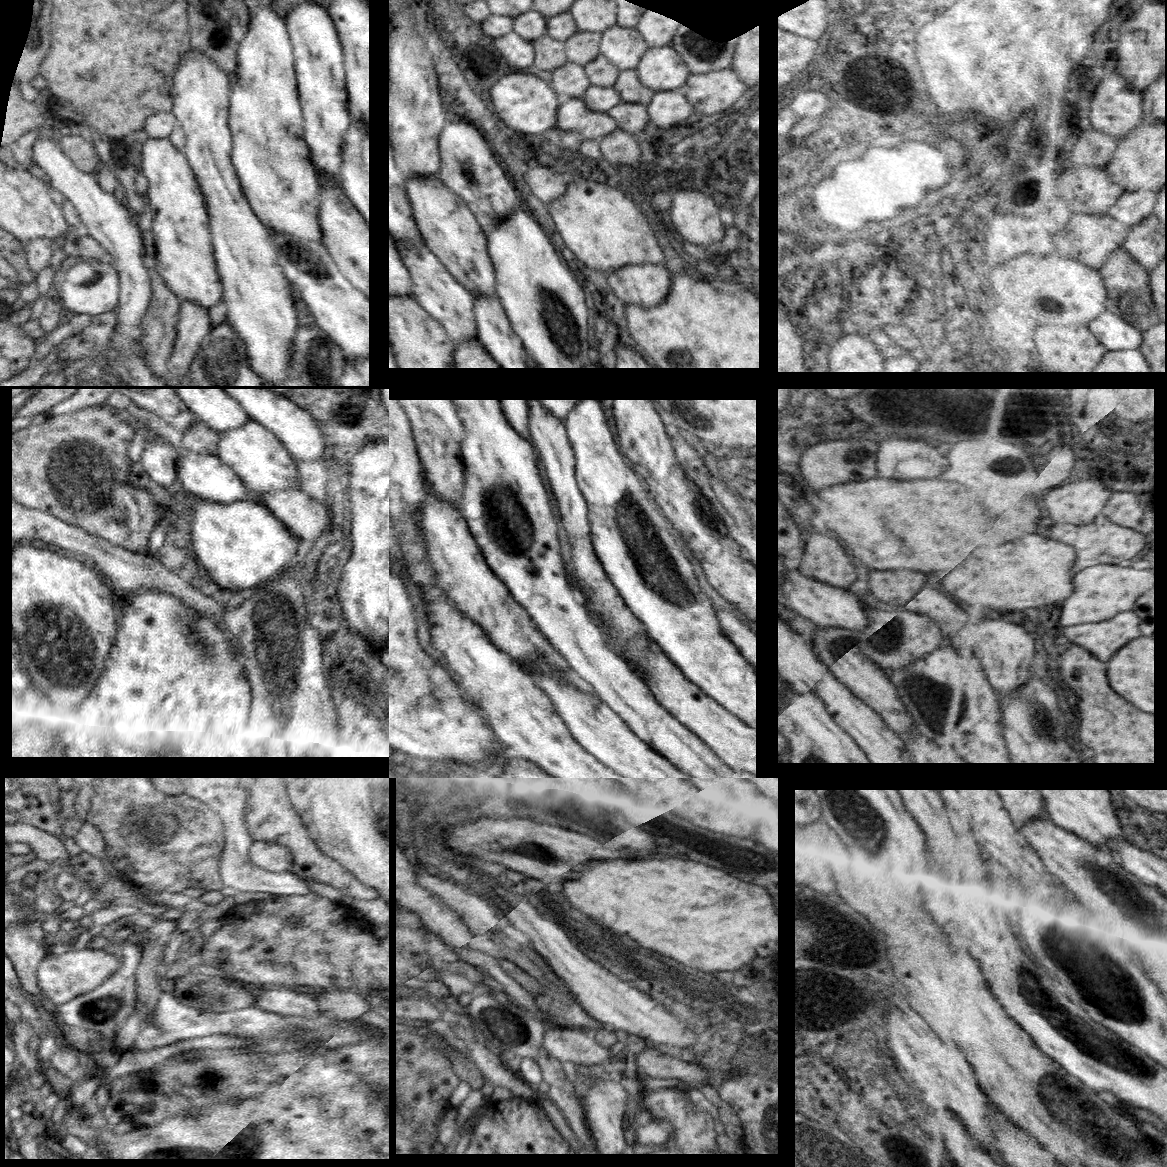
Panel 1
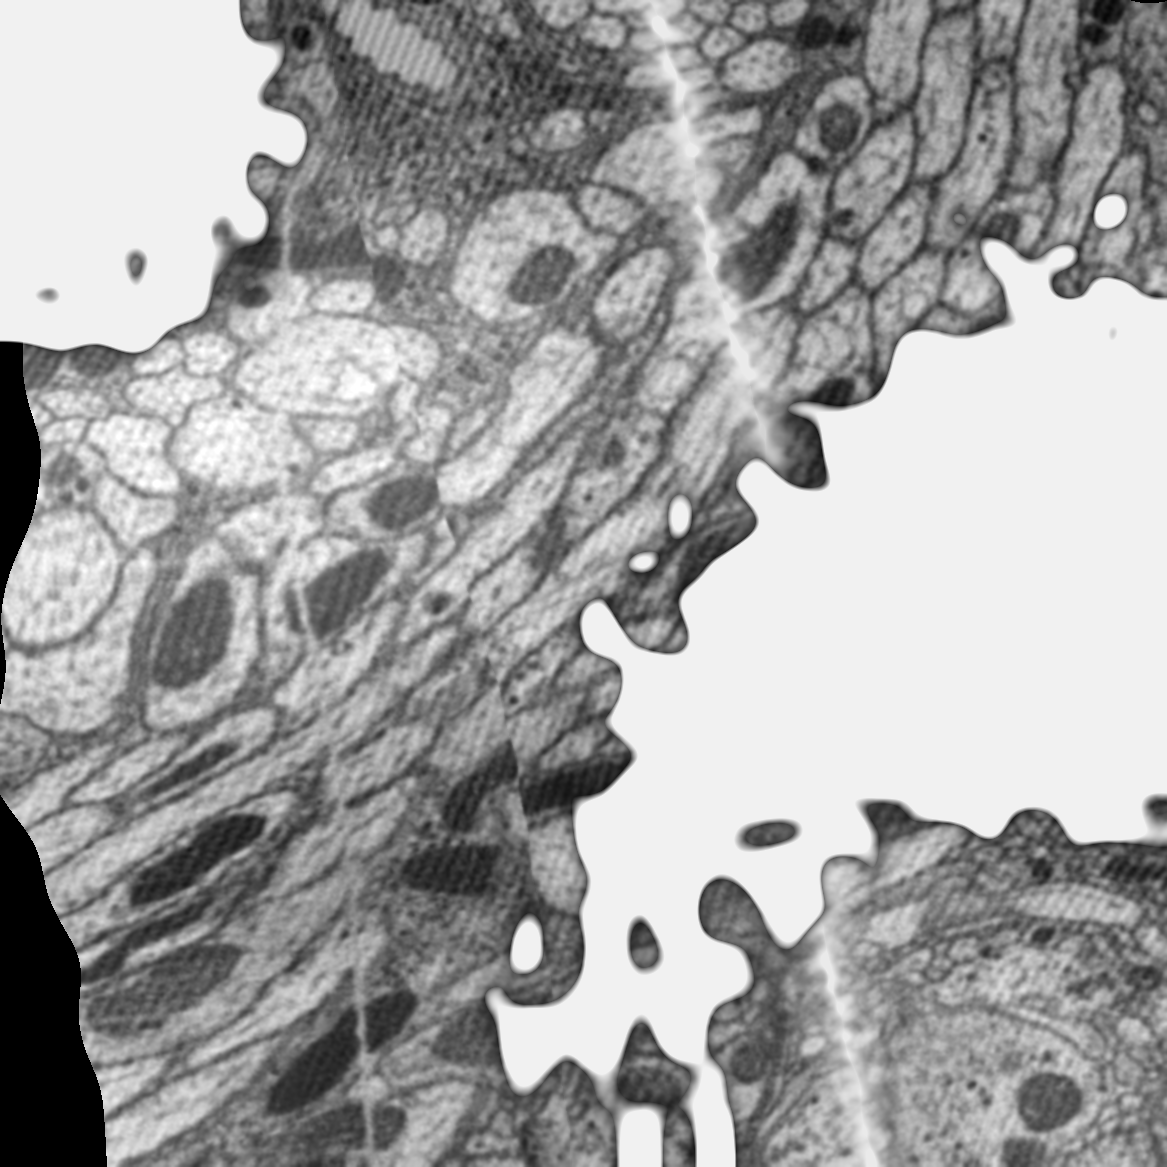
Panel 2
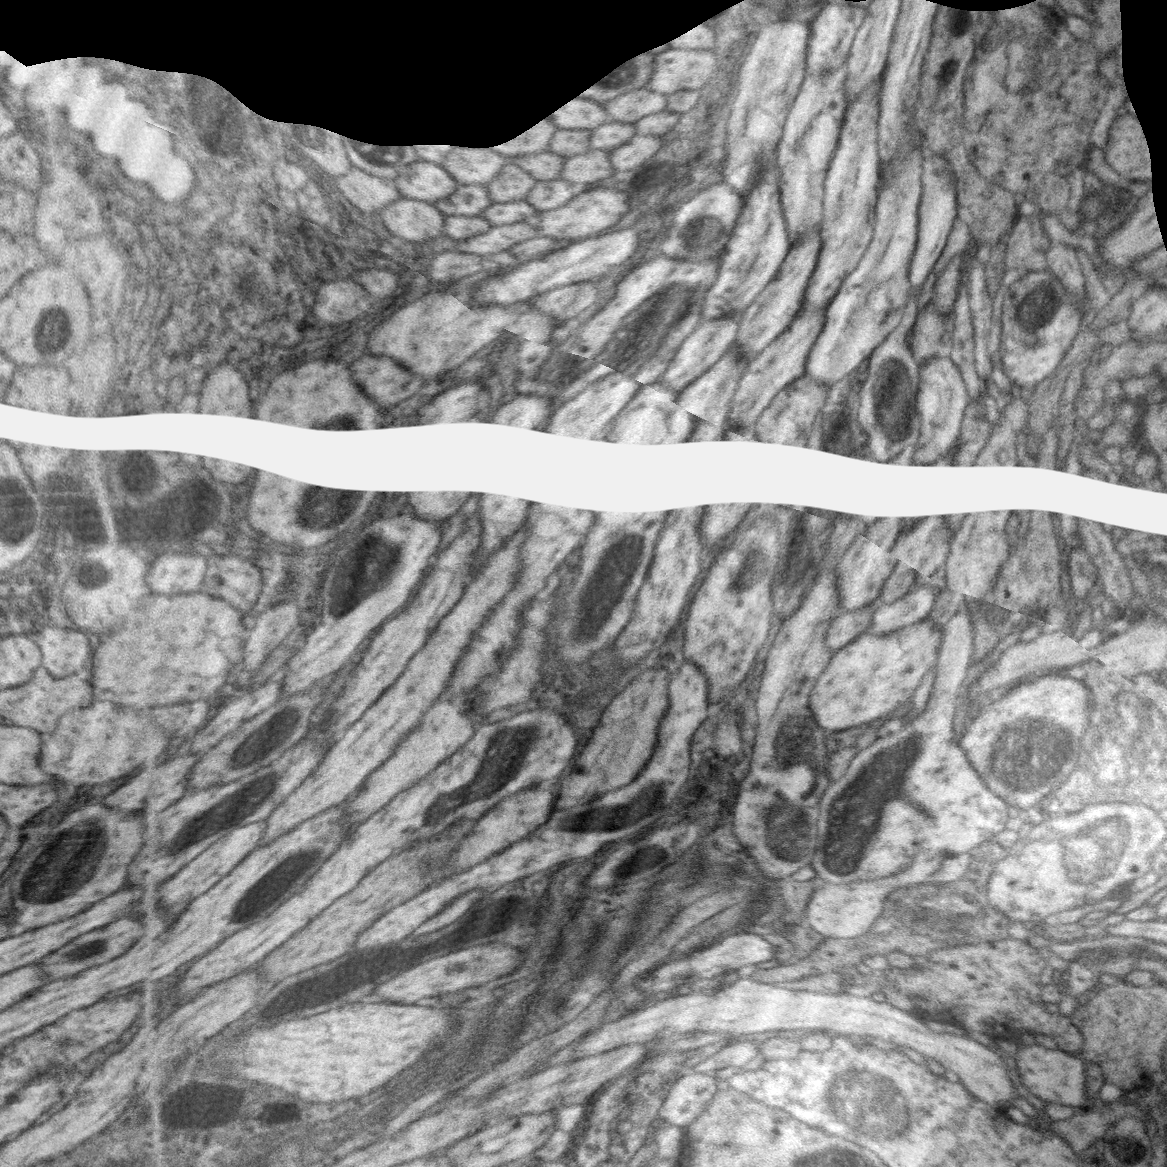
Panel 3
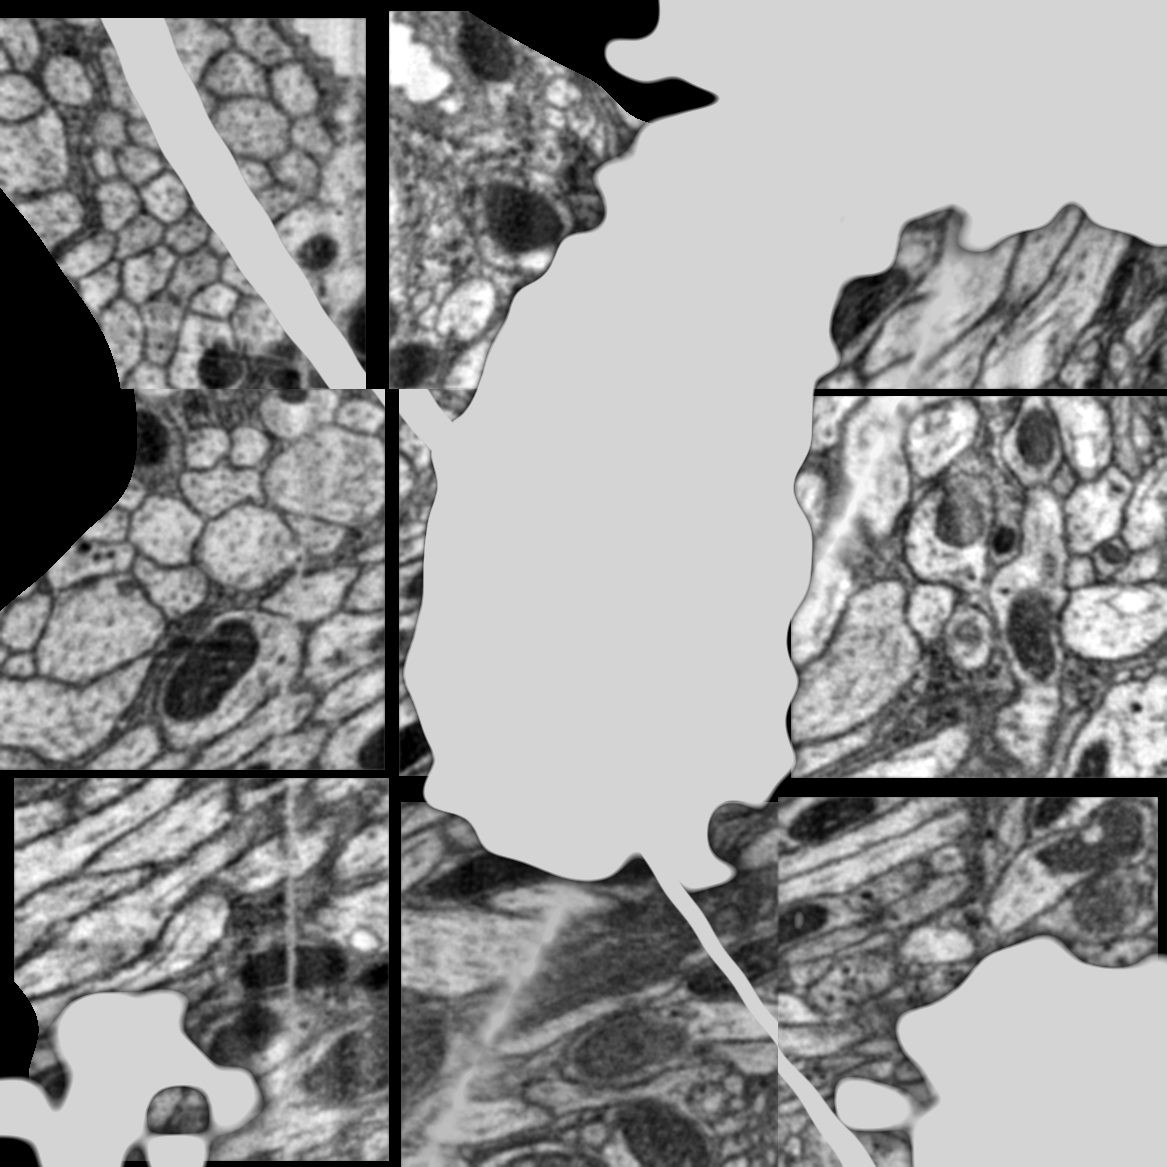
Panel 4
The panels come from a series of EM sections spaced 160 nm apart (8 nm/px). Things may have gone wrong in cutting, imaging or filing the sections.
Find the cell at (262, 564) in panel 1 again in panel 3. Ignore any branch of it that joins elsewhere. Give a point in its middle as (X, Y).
(866, 680)

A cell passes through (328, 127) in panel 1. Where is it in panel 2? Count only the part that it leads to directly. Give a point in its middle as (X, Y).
(1000, 7)

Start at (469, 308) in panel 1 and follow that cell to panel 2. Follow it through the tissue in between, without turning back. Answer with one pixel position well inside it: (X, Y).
(888, 248)

